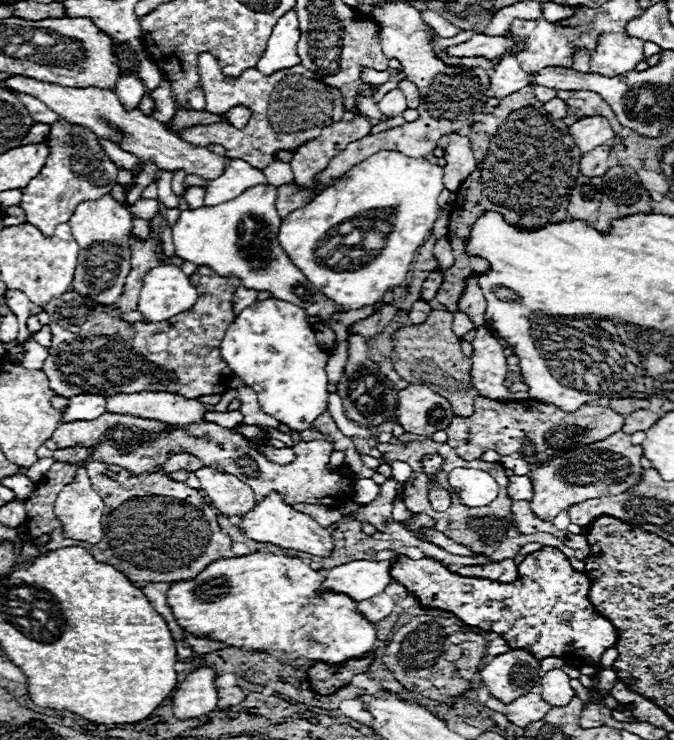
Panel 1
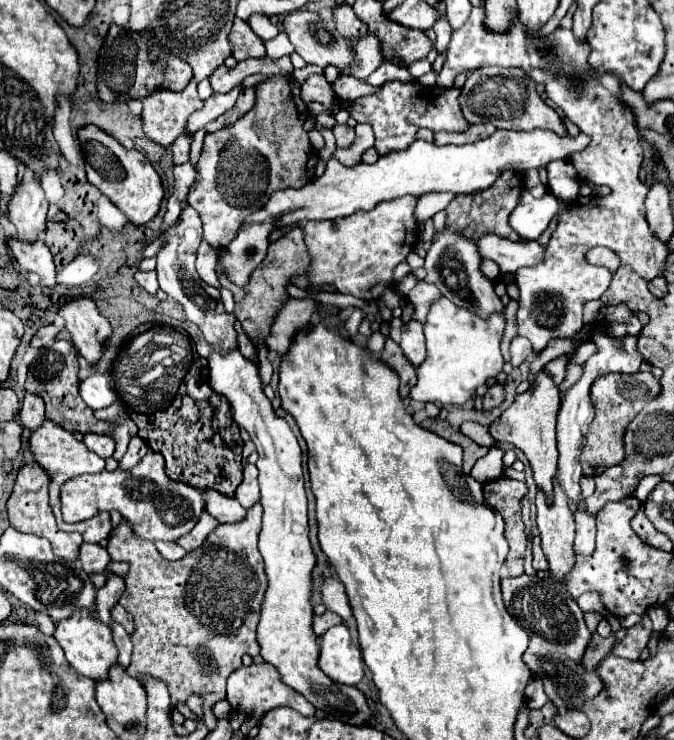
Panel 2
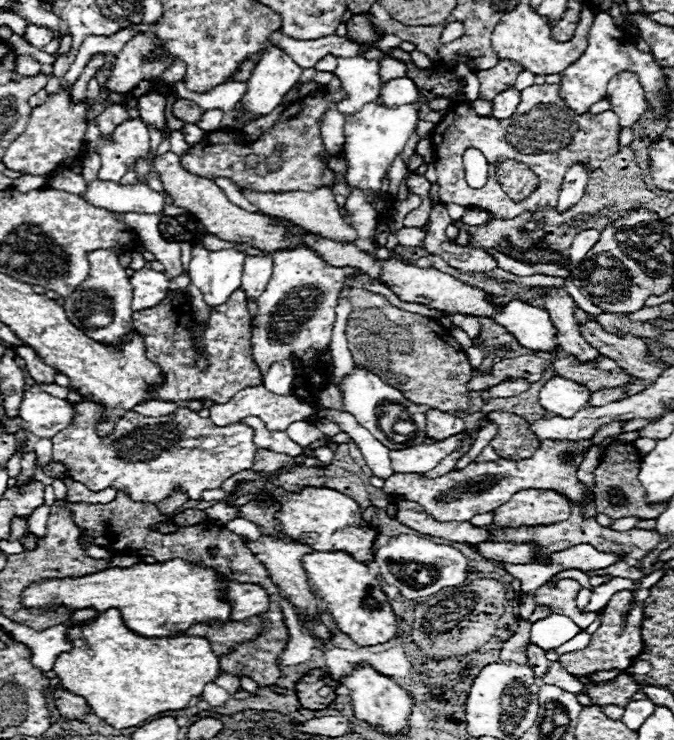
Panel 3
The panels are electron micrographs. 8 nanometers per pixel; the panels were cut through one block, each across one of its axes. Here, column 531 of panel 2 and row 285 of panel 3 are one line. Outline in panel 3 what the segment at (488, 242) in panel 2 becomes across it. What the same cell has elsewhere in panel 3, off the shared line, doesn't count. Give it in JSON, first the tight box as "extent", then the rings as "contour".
{"extent":[242,256,272,300],"contour":[[[246,256],[242,268],[242,290],[246,292],[248,300],[254,300],[264,292],[268,280],[272,276],[272,258],[266,256]]]}

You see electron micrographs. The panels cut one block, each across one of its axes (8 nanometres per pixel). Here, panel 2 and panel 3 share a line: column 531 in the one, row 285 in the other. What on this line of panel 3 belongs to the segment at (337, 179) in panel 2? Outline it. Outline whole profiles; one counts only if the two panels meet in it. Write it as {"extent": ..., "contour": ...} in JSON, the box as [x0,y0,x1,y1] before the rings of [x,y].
{"extent":[130,268,170,312],"contour":[[[148,268],[134,272],[134,276],[130,278],[130,284],[134,290],[134,298],[132,298],[134,312],[160,304],[166,298],[166,292],[170,290],[168,276],[164,272],[156,272]]]}

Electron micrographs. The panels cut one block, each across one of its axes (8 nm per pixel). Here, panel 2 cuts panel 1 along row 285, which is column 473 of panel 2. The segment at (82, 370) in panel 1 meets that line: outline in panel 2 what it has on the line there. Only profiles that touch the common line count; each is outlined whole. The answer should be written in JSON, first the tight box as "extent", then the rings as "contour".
{"extent":[446,172,524,240],"contour":[[[504,172],[498,178],[498,184],[494,184],[494,188],[486,188],[486,192],[474,192],[474,196],[456,196],[446,208],[446,214],[448,214],[446,224],[454,230],[458,228],[470,240],[480,240],[482,232],[508,238],[508,234],[512,234],[508,216],[514,210],[514,206],[518,204],[522,190],[524,190],[524,184],[522,184],[520,176],[516,172]]]}

